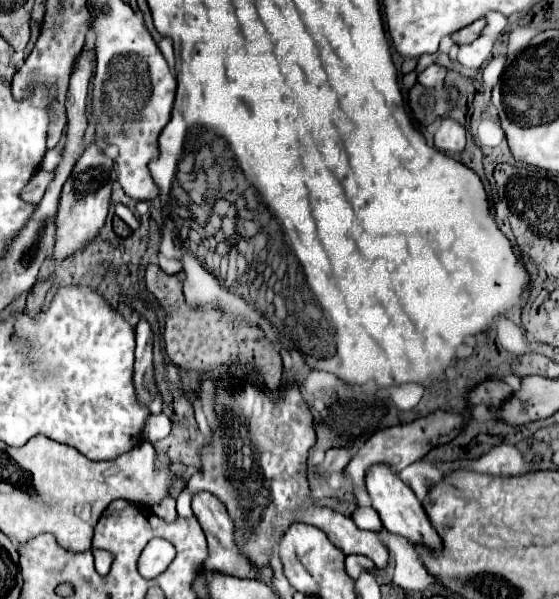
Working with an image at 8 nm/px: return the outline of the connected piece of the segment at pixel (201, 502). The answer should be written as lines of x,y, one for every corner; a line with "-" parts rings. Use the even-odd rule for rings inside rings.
207,491
195,493
193,499
191,499
191,509
193,509
195,517
199,519
199,523
201,523
201,527
203,527
203,533
205,533
205,537
207,537
209,555
207,555
207,559
205,559
205,563
203,563
203,567
205,567
207,571
219,571
219,573
233,575
233,577
271,579
271,575
273,575
271,567
253,567
253,565
247,561
247,557
237,549
237,545
235,545
235,541
233,541
233,523
231,523
229,515
227,515
225,505
223,505
215,495
211,495
211,493
207,493

